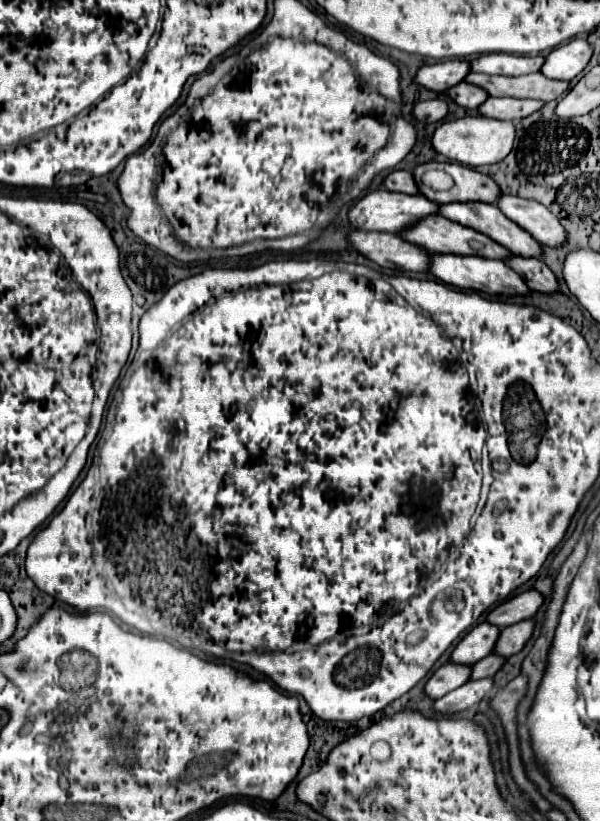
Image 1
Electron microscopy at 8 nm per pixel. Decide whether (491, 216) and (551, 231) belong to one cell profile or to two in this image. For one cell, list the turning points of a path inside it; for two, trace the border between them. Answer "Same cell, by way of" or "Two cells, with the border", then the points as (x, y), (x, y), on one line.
Two cells, with the border (495, 204), (505, 217), (517, 223), (521, 229), (527, 230), (529, 235), (532, 235), (533, 239), (536, 239), (542, 245)

